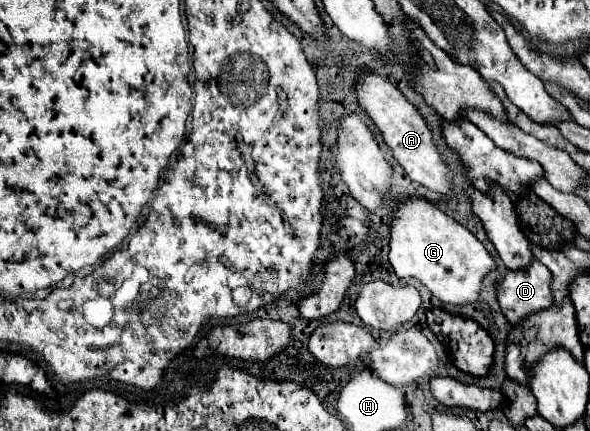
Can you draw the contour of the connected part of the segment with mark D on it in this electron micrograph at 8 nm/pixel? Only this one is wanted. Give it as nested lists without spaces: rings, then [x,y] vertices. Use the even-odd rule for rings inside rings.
[[[540,261],[530,269],[508,271],[498,285],[498,303],[514,327],[518,327],[528,315],[554,305],[550,283],[552,275]]]

